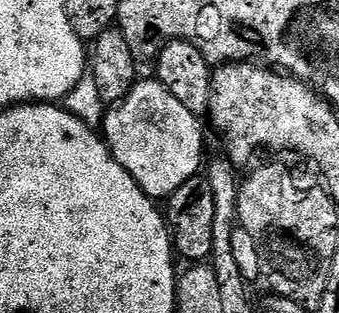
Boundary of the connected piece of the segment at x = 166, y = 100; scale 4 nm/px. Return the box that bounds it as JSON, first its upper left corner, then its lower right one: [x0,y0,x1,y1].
[102,77,206,200]

